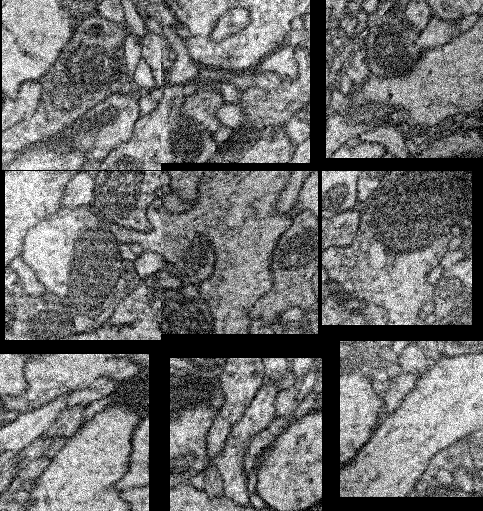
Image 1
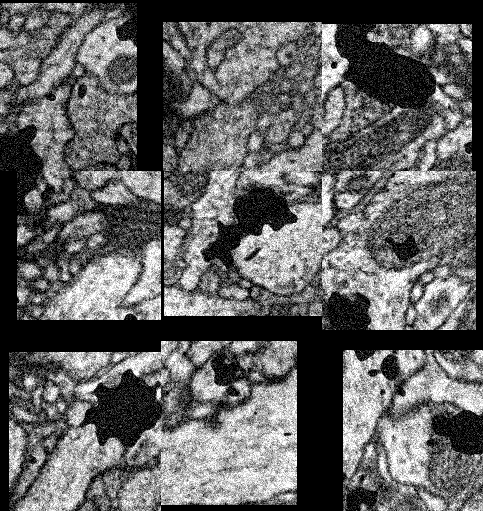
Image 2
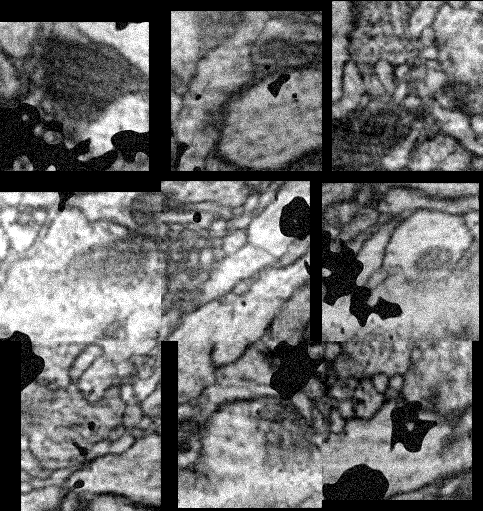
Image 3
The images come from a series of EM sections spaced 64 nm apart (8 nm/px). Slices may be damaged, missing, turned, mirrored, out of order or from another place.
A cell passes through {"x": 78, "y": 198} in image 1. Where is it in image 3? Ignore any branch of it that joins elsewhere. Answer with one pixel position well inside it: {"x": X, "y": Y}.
{"x": 230, "y": 346}

